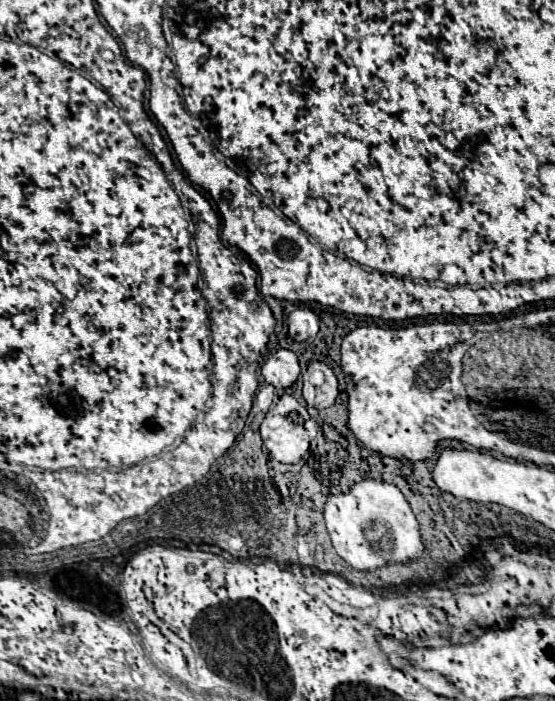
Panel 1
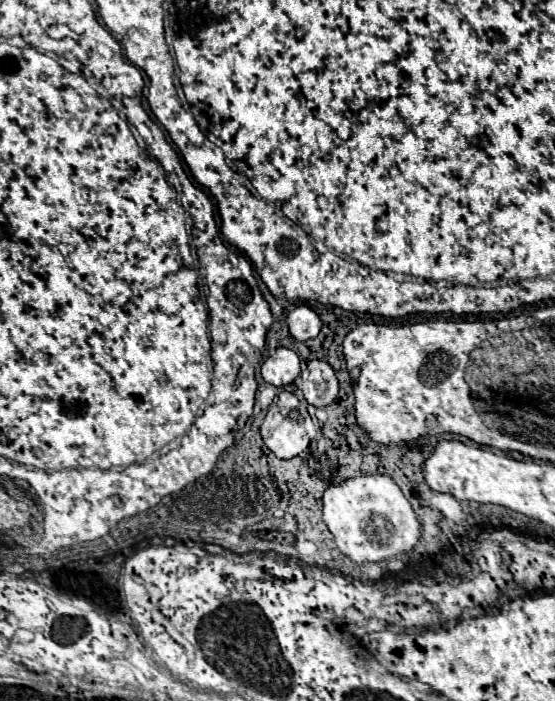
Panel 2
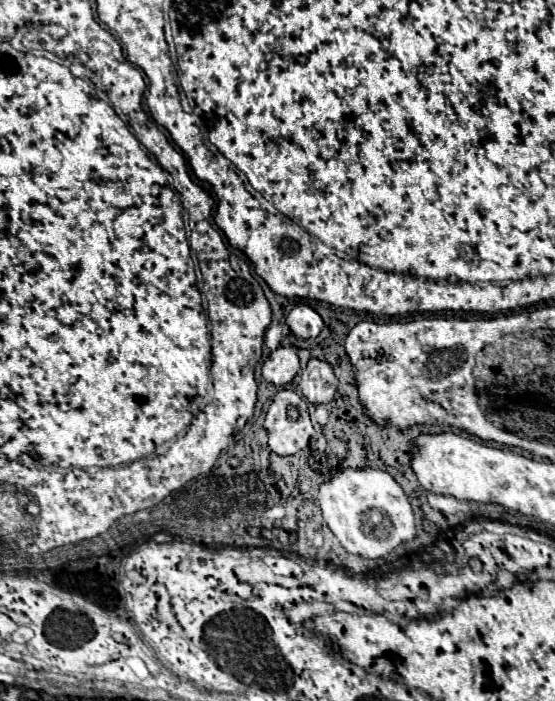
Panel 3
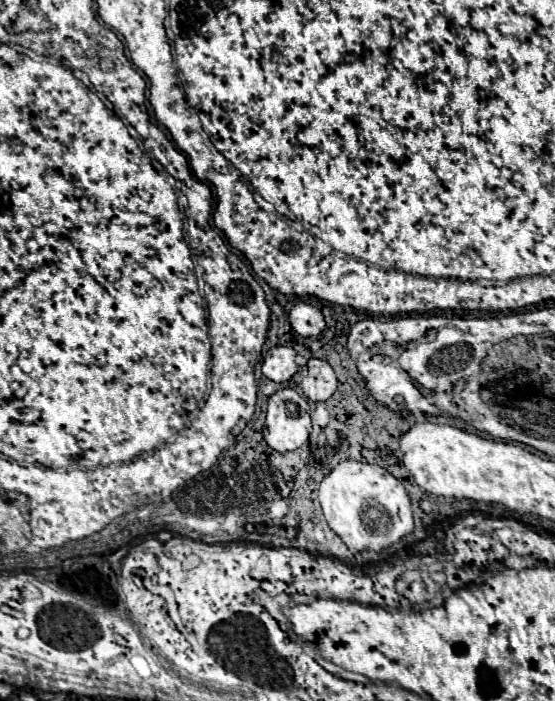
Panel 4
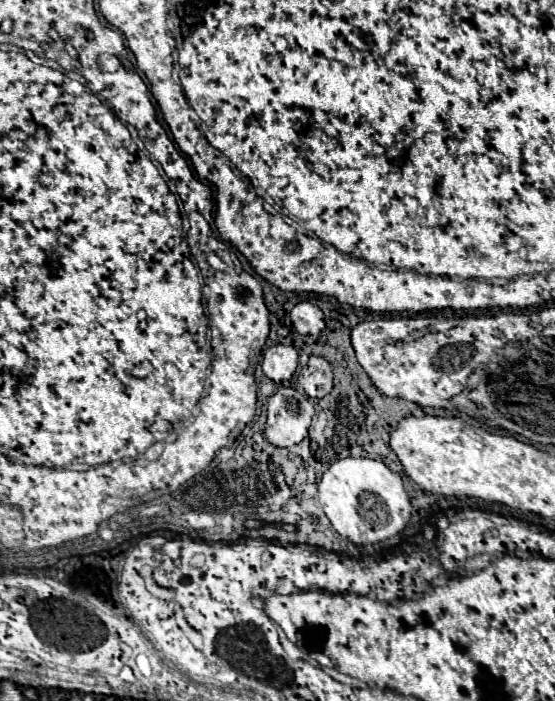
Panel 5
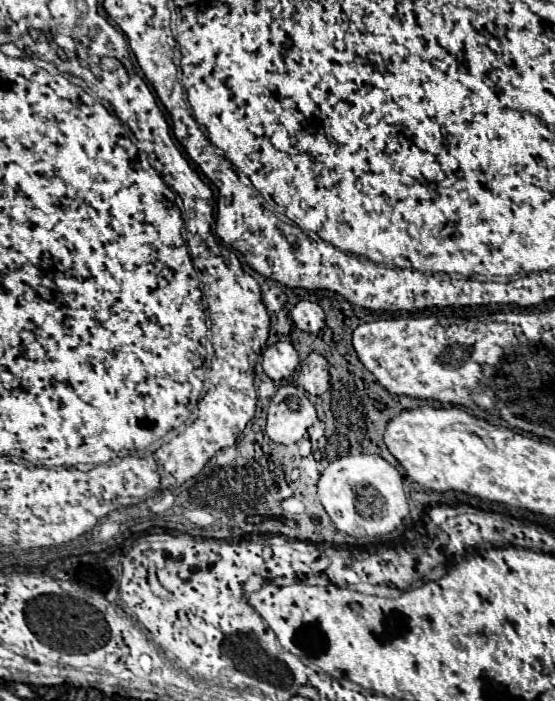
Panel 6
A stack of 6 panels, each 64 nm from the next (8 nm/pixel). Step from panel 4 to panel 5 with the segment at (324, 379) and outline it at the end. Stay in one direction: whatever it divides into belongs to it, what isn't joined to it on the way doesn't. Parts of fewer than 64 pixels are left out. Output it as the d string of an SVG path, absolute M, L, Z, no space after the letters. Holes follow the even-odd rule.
M310 356L298 376L298 386L302 386L310 398L324 398L332 390L332 366L320 356Z

